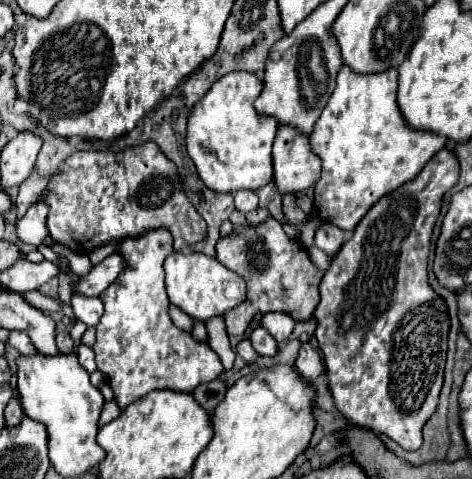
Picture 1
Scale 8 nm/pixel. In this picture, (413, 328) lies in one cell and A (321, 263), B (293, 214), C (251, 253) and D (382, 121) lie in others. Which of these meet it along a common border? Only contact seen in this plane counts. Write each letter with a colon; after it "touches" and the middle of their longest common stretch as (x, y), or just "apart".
A: touches (328, 268)
B: apart
C: touches (319, 295)
D: touches (395, 189)

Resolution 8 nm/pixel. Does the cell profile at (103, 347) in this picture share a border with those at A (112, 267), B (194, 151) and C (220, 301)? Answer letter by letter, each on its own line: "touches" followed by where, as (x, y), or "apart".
A: touches (118, 275)
B: apart
C: touches (164, 277)

